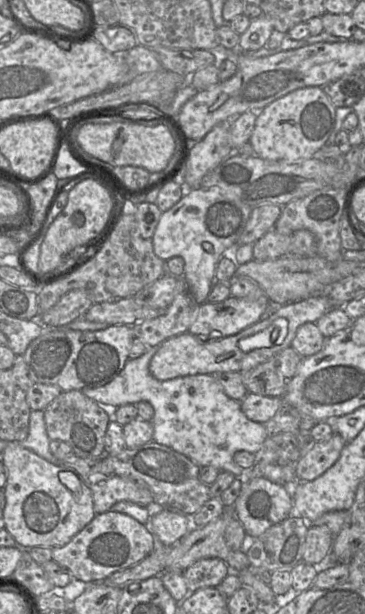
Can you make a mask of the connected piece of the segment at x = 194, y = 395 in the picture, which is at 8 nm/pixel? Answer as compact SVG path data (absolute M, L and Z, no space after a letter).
M148 346L142 356L128 359L123 370L108 384L97 388L82 389L81 392L110 410L115 410L126 404L148 401L154 408L152 424L154 428L153 440L156 443L168 446L187 456L200 467L213 466L220 471L233 473L236 478L244 479L247 471L235 463L234 455L240 451L253 454L260 451L269 436L265 425L248 419L241 409L241 403L231 399L215 376L211 374L189 375L169 380L154 378L150 373L149 364L158 347Z

